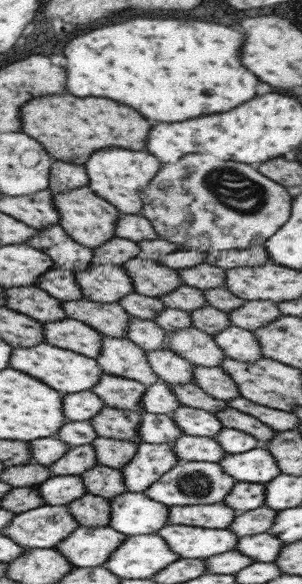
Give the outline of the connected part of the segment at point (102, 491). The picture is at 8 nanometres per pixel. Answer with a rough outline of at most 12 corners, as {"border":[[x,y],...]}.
{"border":[[99,463],[79,476],[108,501],[126,491],[120,471]]}

